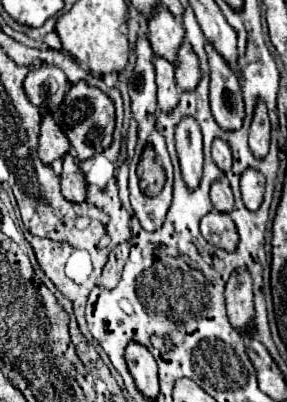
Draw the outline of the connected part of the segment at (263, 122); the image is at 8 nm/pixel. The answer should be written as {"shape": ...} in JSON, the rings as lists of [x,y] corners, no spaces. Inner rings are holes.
{"shape":[[[257,104],[257,112],[251,122],[251,132],[249,132],[249,148],[255,158],[265,158],[269,152],[269,116],[265,104]]]}

